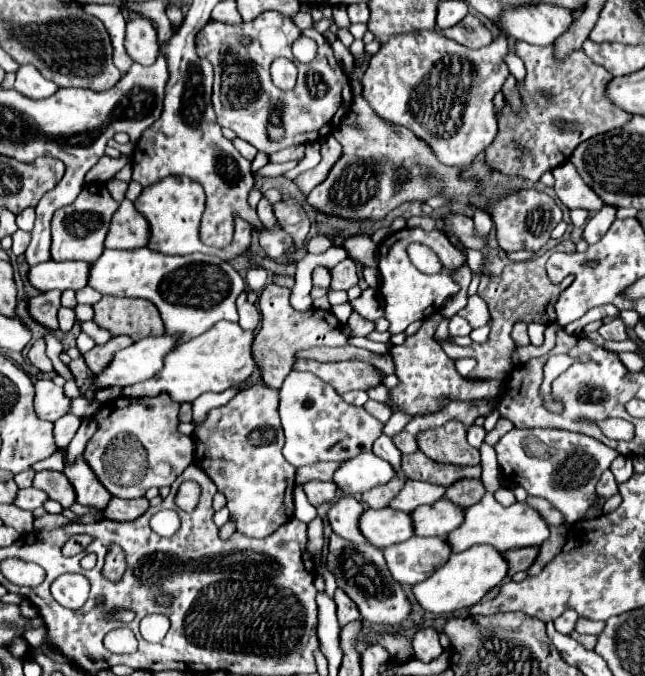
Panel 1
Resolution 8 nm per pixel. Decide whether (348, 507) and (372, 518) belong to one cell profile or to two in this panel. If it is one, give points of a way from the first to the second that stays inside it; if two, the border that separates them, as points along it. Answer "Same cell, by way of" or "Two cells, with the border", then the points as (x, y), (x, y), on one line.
Two cells, with the border (365, 507), (363, 514), (360, 516), (360, 518), (358, 518), (358, 528), (359, 531), (362, 533), (362, 536), (368, 541), (368, 544)

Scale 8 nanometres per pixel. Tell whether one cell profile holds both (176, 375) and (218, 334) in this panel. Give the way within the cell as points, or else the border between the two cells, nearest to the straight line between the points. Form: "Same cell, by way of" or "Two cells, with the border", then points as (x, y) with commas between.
Same cell, by way of (192, 350)

